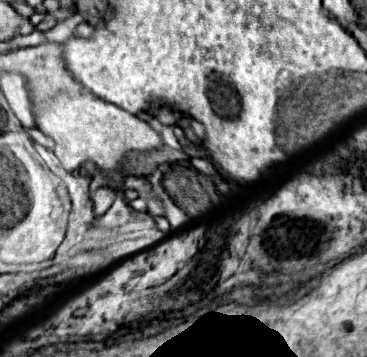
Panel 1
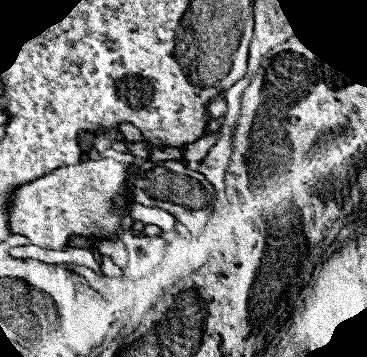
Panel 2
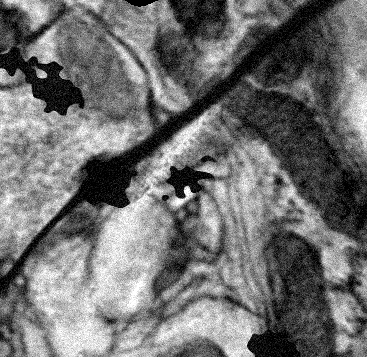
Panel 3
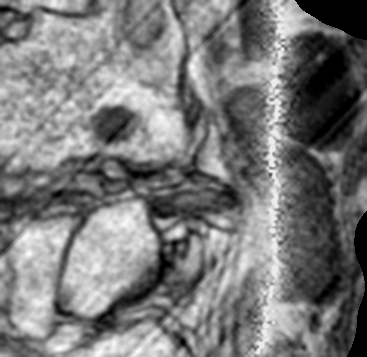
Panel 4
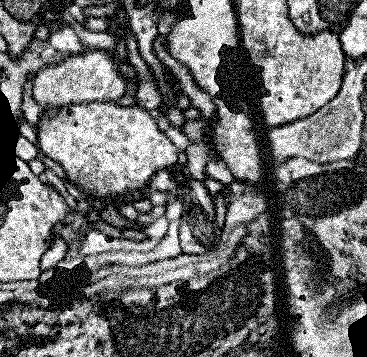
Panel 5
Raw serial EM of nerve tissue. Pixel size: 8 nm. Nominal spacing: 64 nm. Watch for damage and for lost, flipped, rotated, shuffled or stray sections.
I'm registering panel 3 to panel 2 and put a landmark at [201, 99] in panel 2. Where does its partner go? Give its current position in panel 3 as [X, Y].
[144, 130]

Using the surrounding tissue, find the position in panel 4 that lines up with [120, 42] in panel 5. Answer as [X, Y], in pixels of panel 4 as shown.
[19, 215]

